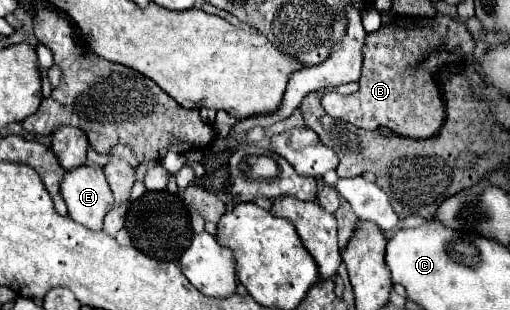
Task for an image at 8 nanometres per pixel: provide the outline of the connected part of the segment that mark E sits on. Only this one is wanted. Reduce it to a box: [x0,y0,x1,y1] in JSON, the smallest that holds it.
[60,164,114,230]

